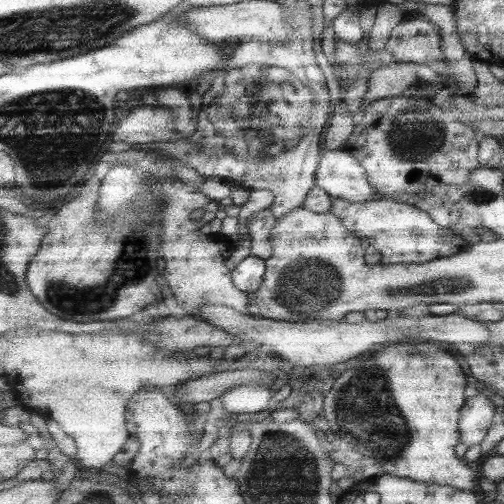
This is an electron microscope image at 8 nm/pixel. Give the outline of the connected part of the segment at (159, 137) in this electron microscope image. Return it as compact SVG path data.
M139 106L131 110L131 114L117 124L115 142L127 142L129 146L151 144L151 142L171 142L183 138L175 130L173 114L161 106Z

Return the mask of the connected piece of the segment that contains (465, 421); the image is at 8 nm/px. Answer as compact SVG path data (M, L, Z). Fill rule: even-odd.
M479 388L479 396L469 398L467 406L461 412L459 432L463 436L463 444L467 444L467 446L481 444L483 438L487 436L489 428L495 422L497 408L489 402L489 396L483 396L483 394L489 394L489 392Z

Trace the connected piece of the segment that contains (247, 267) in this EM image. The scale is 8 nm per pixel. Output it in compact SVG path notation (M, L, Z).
M247 256L235 270L233 270L233 280L235 286L251 296L251 304L255 304L253 294L257 294L265 282L267 274L267 260L259 256Z

